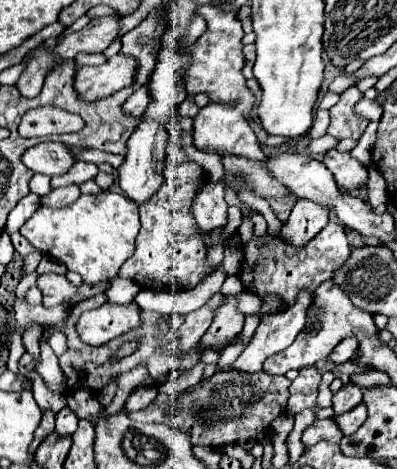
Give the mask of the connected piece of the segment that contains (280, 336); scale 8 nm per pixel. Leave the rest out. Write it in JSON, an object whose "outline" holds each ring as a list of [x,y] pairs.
{"outline":[[[299,290],[297,302],[289,310],[283,310],[279,316],[261,316],[261,324],[257,326],[251,344],[245,346],[229,370],[259,372],[267,356],[290,346],[305,326],[305,314],[311,300],[311,292]]]}

